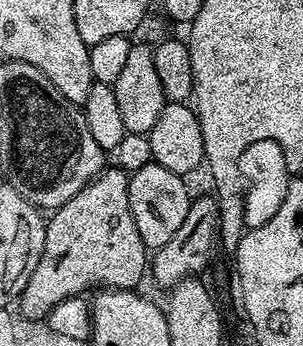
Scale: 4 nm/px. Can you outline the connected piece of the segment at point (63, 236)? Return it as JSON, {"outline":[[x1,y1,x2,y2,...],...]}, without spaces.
{"outline":[[115,166,105,167,104,171,87,184,81,192,74,194,70,202,55,209,47,217,44,226,44,253,40,255,38,266,30,274,26,286,18,297,18,305,25,317,39,321,47,317,58,302,71,296,88,294,93,290,109,288,139,289,140,279,146,276,150,268,150,249,142,242,142,234,138,234,138,226,134,226,134,214,130,210,130,194,128,193,129,173]]}

